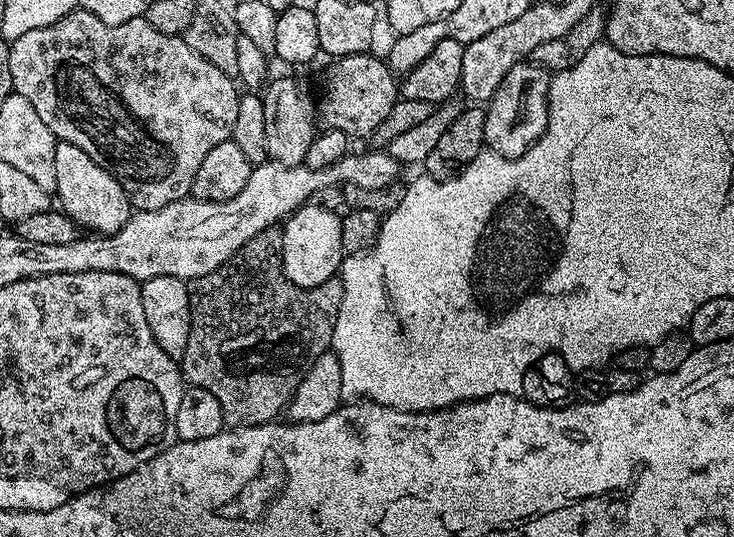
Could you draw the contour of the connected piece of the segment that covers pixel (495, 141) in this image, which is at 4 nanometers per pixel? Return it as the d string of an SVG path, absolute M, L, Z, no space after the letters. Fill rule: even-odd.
M535 62L515 64L502 78L498 90L494 90L491 100L484 108L486 130L484 142L489 152L502 154L502 158L513 160L522 158L526 150L536 145L536 140L548 125L548 91L550 90L550 73L548 69Z

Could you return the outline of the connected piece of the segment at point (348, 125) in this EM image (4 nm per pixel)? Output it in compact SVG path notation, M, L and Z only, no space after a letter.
M368 52L342 56L324 80L324 93L318 96L318 120L324 128L342 130L350 138L371 137L376 128L390 114L398 99L397 77L387 63Z

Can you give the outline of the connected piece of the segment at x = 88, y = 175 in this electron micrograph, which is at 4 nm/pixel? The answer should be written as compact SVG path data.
M57 143L54 150L54 178L54 196L59 211L67 214L77 226L89 233L109 236L122 230L122 226L126 226L132 217L132 203L128 201L126 190L122 190L118 178L98 166L98 162L94 162L86 150L78 150L78 146L73 144Z

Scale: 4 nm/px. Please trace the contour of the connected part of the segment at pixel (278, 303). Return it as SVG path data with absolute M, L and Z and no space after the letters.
M243 251L235 252L218 270L202 274L191 281L190 342L186 342L184 355L179 357L181 373L191 387L210 390L222 406L222 418L229 429L249 428L277 419L285 411L292 395L298 390L298 382L310 370L310 366L323 352L329 351L334 322L338 318L338 306L342 304L344 287L333 278L313 288L299 288L276 274L261 288L248 288L244 281Z

